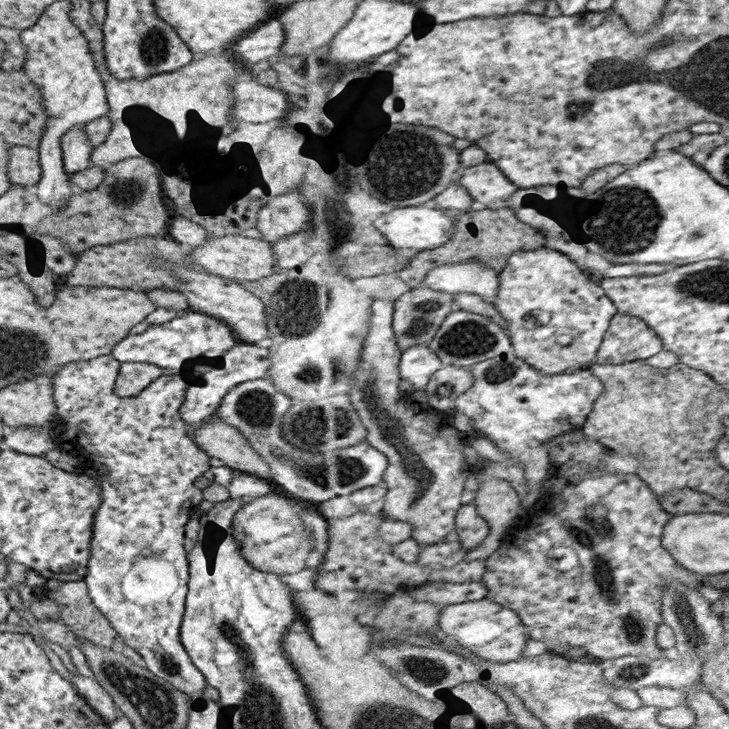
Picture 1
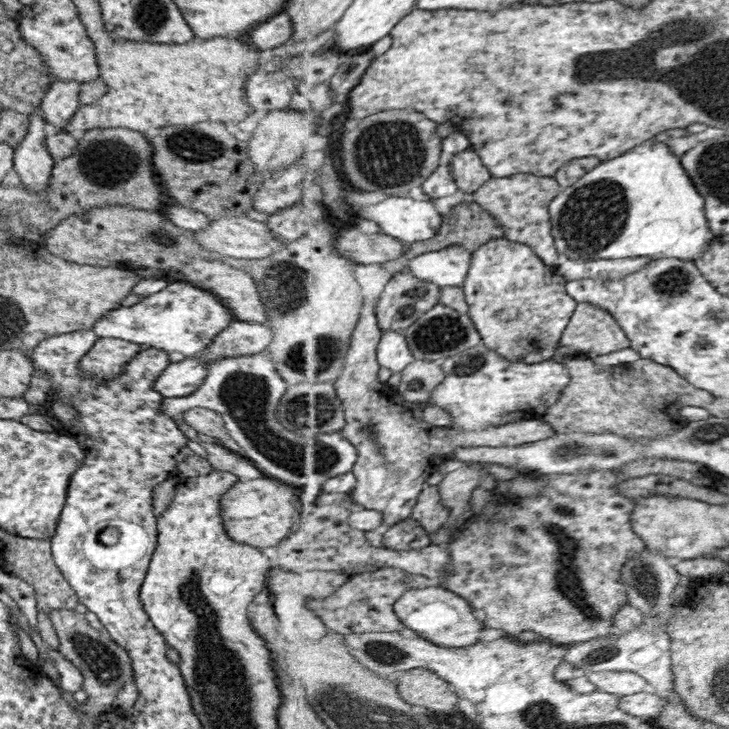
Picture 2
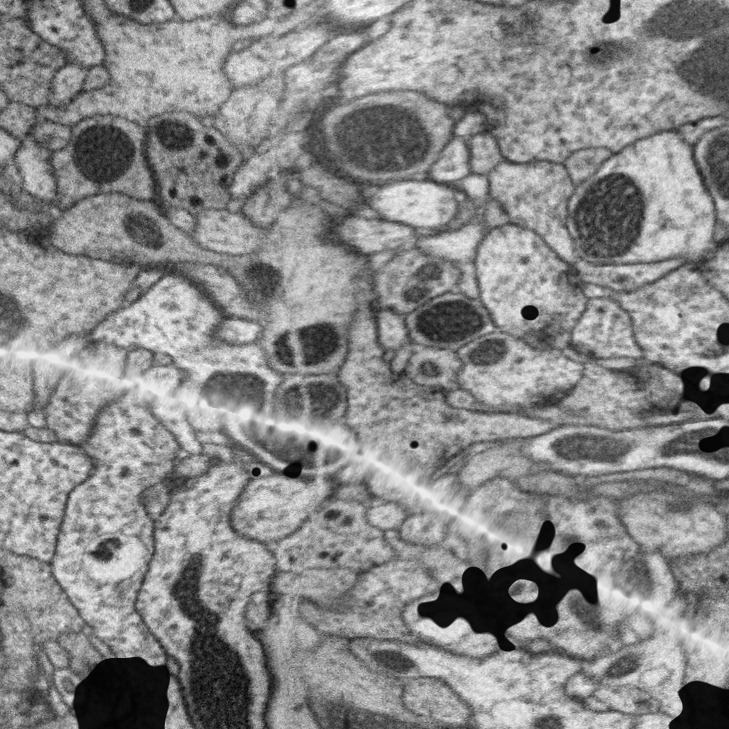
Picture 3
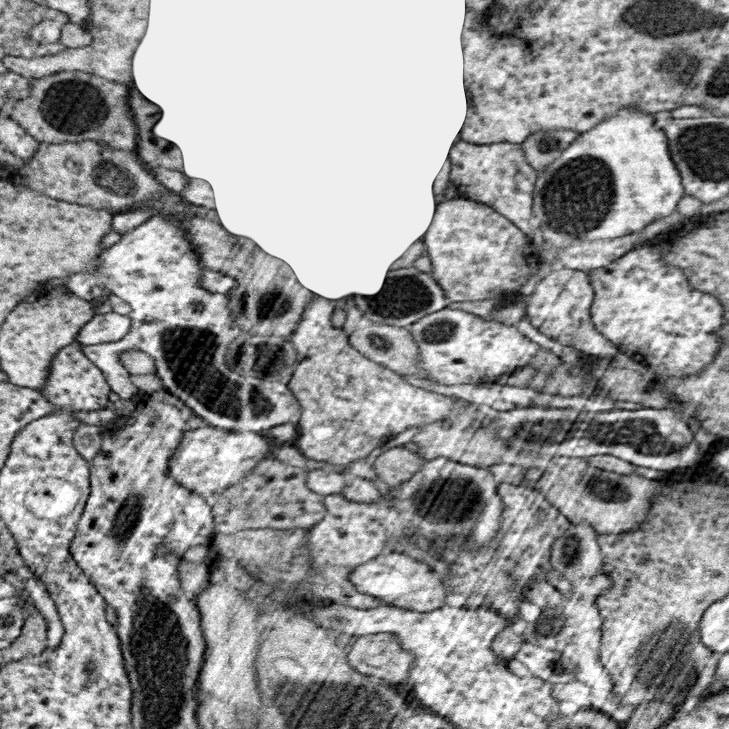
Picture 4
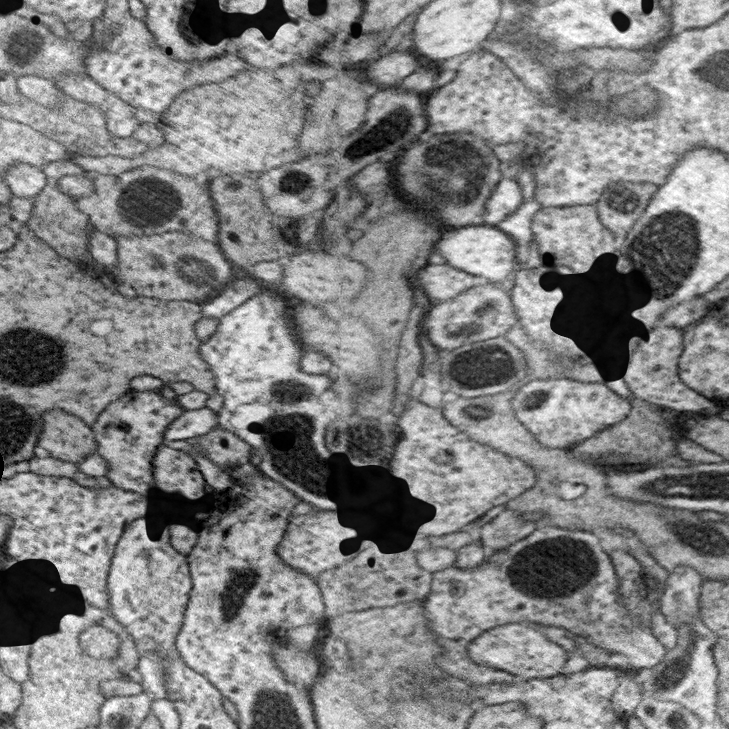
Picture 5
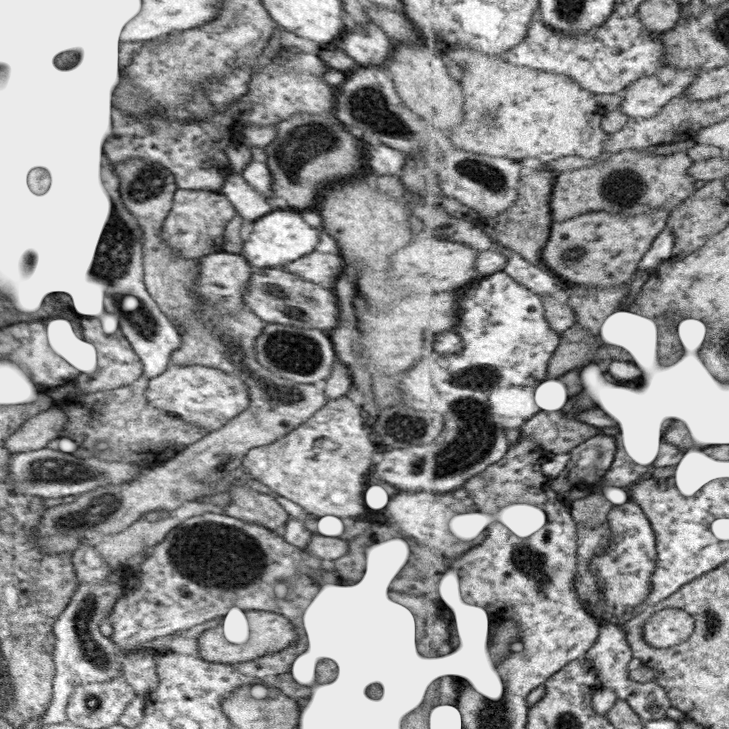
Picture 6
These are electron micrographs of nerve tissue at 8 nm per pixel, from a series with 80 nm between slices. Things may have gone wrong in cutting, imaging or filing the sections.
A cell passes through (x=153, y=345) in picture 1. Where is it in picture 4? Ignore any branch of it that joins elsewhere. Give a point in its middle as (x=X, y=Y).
(x=185, y=329)

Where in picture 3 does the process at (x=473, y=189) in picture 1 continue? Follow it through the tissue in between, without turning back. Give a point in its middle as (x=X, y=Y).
(x=487, y=154)

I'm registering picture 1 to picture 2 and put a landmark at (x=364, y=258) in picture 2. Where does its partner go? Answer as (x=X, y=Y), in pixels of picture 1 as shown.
(x=379, y=270)

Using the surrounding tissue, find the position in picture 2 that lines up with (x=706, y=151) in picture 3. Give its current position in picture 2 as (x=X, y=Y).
(x=701, y=154)

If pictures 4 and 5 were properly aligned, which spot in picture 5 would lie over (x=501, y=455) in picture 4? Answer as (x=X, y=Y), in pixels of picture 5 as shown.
(x=602, y=518)

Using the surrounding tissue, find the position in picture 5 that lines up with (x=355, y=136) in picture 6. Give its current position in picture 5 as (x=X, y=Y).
(x=414, y=150)

